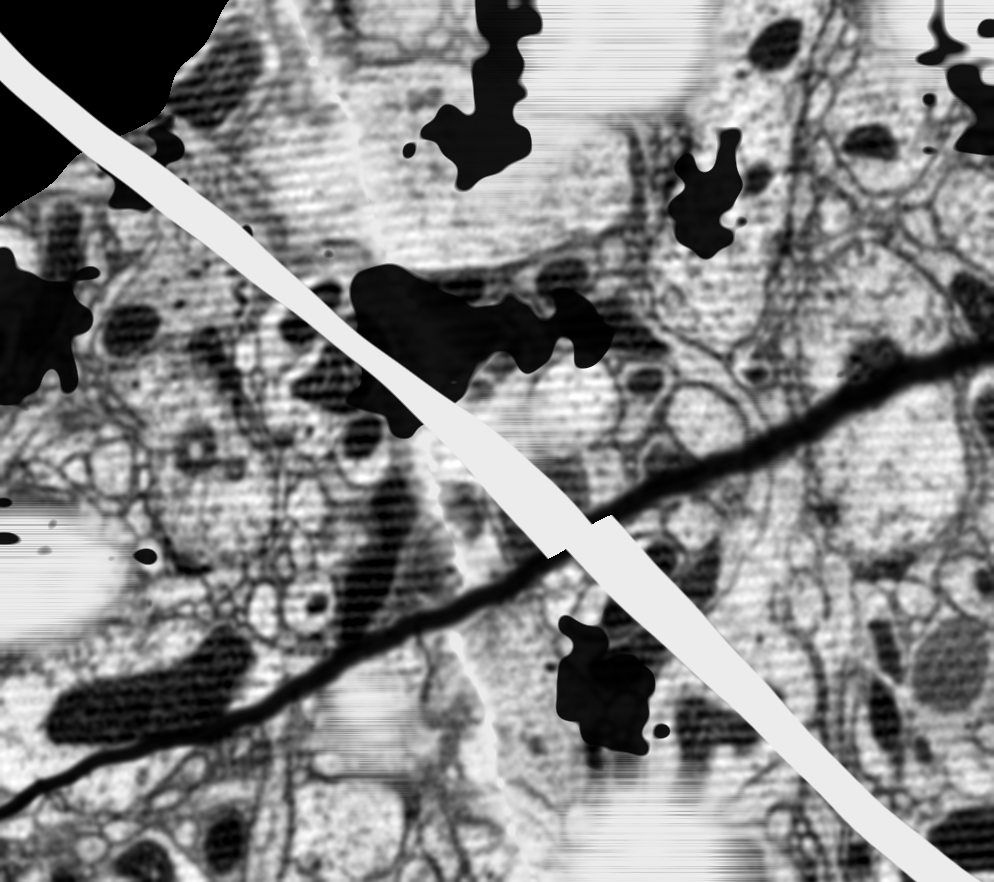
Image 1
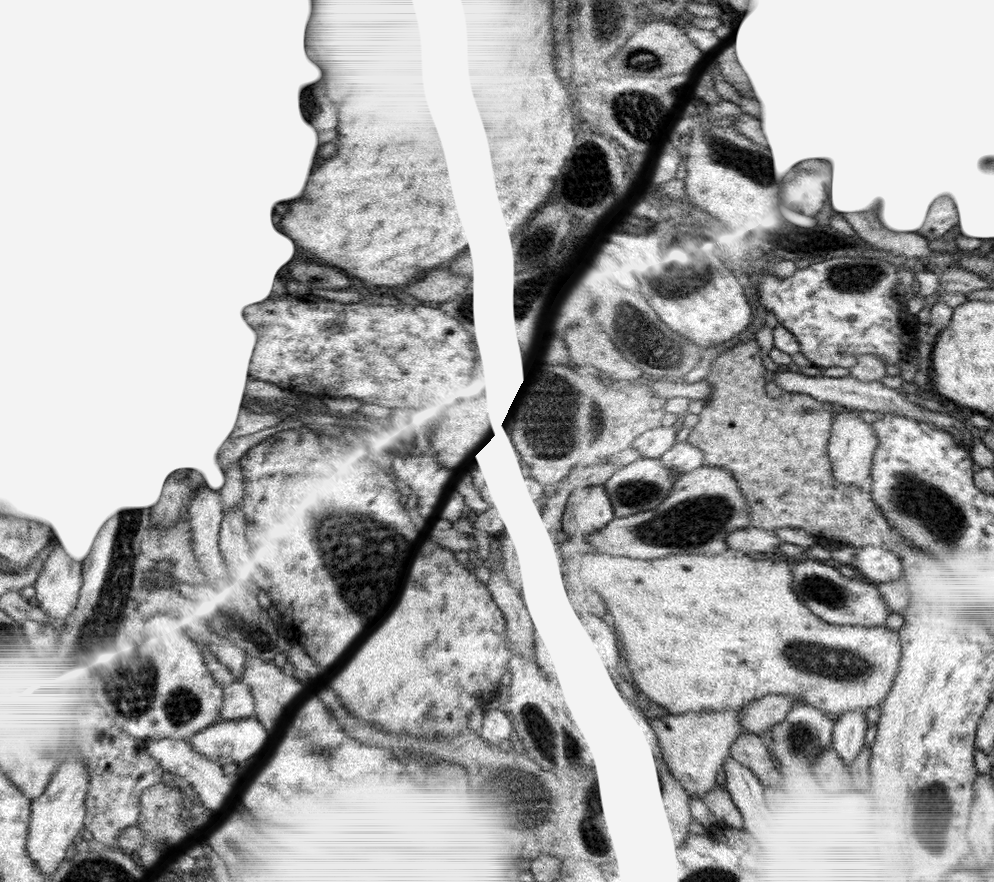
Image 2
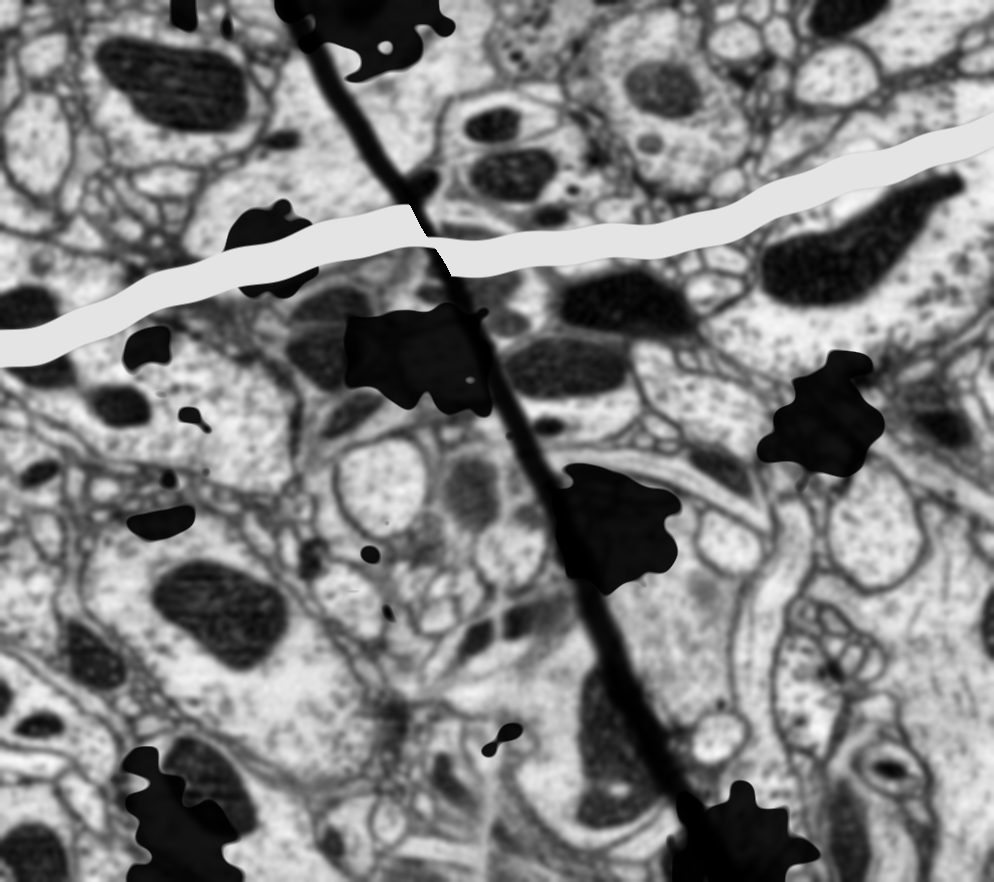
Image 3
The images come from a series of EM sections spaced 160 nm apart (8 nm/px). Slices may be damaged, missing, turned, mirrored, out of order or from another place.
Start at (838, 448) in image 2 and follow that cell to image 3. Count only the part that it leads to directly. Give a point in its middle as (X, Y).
(727, 543)

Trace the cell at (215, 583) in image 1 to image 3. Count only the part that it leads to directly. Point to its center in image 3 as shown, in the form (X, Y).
(728, 185)

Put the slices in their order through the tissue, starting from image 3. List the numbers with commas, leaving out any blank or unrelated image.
3, 1, 2

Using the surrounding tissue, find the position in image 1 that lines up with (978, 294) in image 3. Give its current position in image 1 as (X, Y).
(103, 791)

